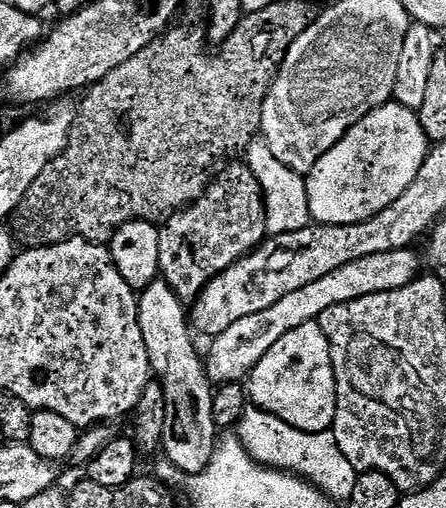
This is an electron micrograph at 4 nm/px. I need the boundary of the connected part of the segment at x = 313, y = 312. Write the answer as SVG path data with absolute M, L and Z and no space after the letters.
M408 248L353 260L353 264L345 264L345 268L329 272L329 276L321 276L321 280L313 280L313 284L305 284L305 288L289 292L289 296L277 300L273 308L265 308L265 312L253 312L253 316L237 320L237 324L232 324L230 328L225 328L225 332L210 339L211 351L205 354L207 377L215 384L243 382L261 356L265 356L265 352L269 352L269 348L273 348L273 344L277 344L285 332L293 332L293 328L301 328L301 324L316 321L325 308L333 308L349 300L361 300L361 296L373 296L377 292L406 291L407 285L421 274L415 252Z

